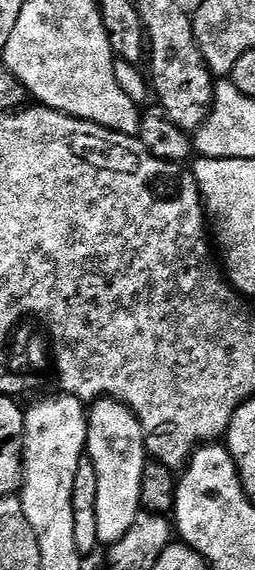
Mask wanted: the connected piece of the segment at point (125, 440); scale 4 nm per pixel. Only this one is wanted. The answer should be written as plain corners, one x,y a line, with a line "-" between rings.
109,397
99,398
89,408
88,420
86,451
96,469
98,541
117,545
138,520
142,507
142,468
148,459
148,436
130,408

